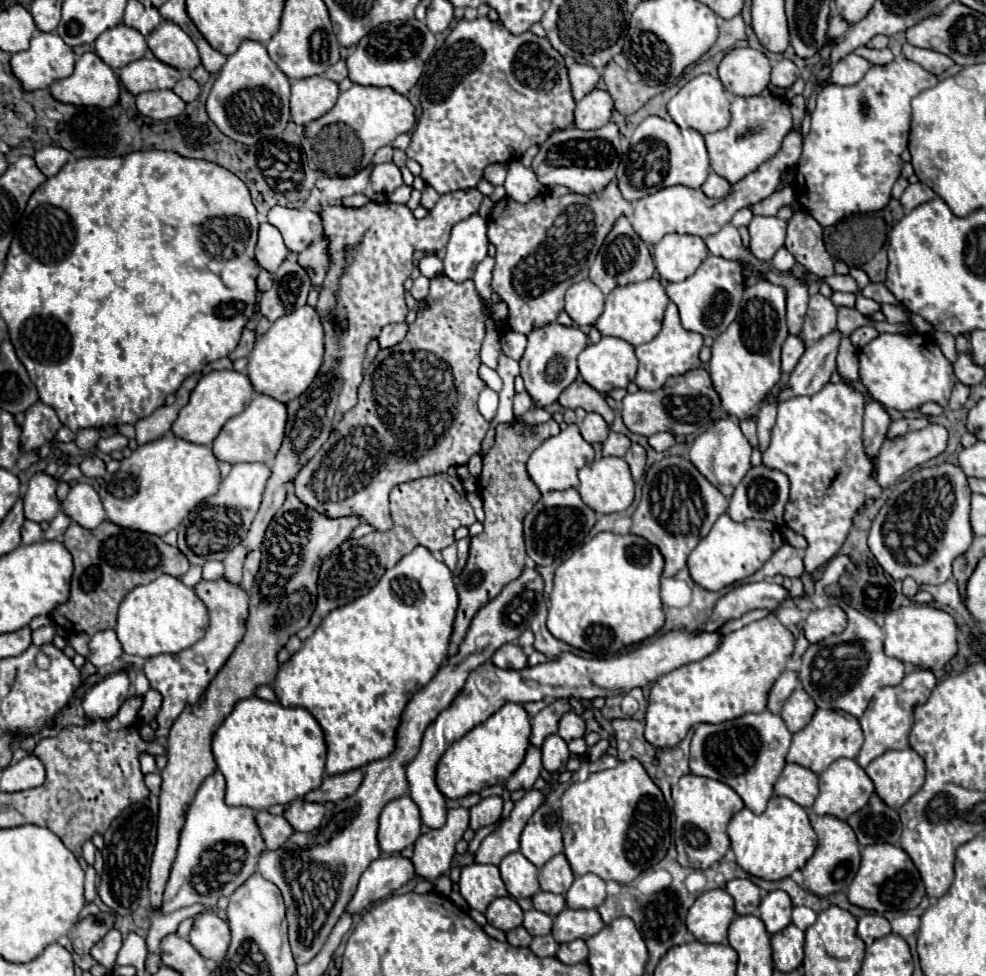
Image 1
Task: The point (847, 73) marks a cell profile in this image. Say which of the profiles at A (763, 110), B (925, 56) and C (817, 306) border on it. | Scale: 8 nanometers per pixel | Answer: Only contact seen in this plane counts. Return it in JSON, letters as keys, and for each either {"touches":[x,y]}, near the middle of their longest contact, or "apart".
{"A":"apart","B":"apart","C":"apart"}

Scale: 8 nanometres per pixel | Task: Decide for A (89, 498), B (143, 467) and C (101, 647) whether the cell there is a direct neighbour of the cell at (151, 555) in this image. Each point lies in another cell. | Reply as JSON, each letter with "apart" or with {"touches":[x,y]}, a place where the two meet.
{"A":{"touches":[87,527]},"B":{"touches":[132,529]},"C":{"touches":[102,629]}}

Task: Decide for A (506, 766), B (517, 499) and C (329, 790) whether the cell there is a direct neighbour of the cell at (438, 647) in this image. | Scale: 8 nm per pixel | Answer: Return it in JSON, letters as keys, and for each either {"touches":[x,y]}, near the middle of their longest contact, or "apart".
{"A":"apart","B":{"touches":[455,616]},"C":{"touches":[344,772]}}

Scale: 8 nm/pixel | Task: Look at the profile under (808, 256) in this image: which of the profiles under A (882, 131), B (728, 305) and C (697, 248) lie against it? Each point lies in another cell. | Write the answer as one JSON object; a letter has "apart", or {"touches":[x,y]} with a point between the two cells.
{"A":{"touches":[812,217]},"B":"apart","C":"apart"}

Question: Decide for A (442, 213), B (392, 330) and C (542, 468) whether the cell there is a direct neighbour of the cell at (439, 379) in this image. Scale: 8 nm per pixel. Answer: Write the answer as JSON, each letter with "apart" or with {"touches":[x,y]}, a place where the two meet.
{"A":{"touches":[335,427]},"B":{"touches":[399,341]},"C":"apart"}

